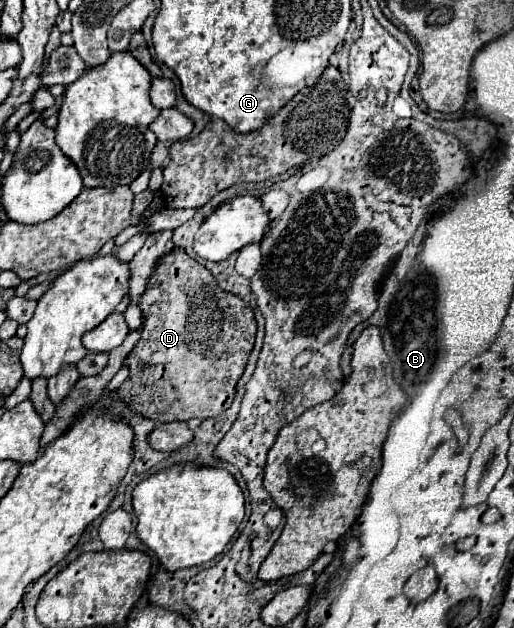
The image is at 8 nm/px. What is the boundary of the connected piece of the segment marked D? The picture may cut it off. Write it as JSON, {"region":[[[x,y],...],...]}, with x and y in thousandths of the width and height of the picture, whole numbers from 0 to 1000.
{"region":[[[337,395],[302,420],[286,459],[270,478],[278,525],[263,554],[243,570],[251,602],[232,618],[243,643],[298,672],[340,672],[372,666],[411,666],[438,656],[457,631],[457,615],[477,589],[481,570],[496,548],[500,513],[492,494],[457,468],[438,465],[418,449],[418,439],[379,417],[356,395]]]}

